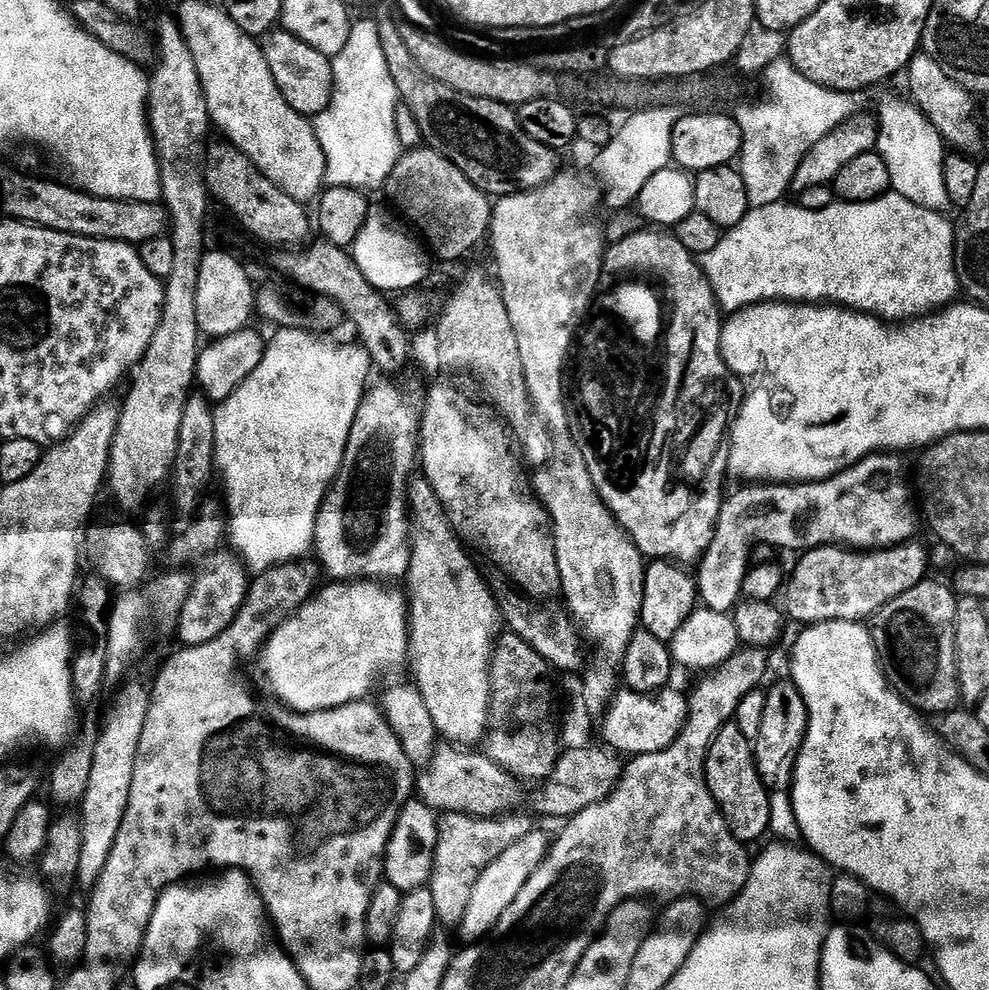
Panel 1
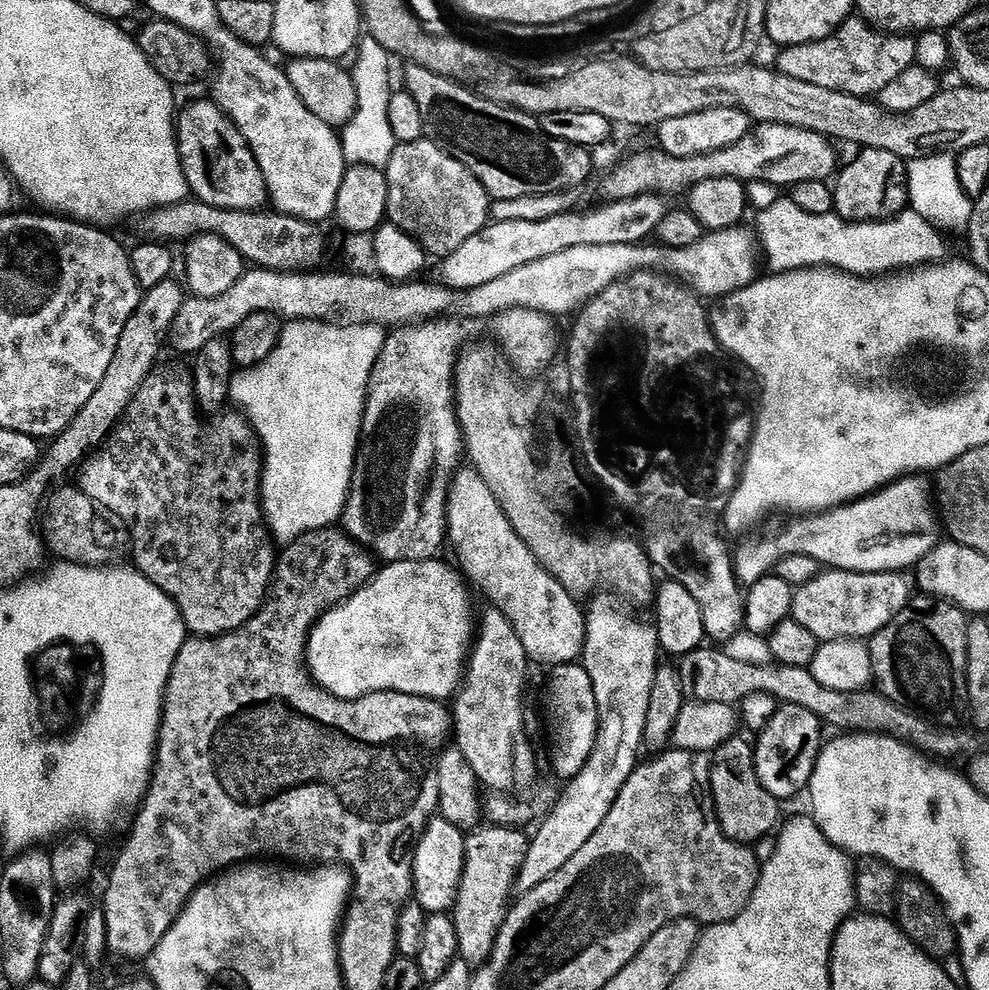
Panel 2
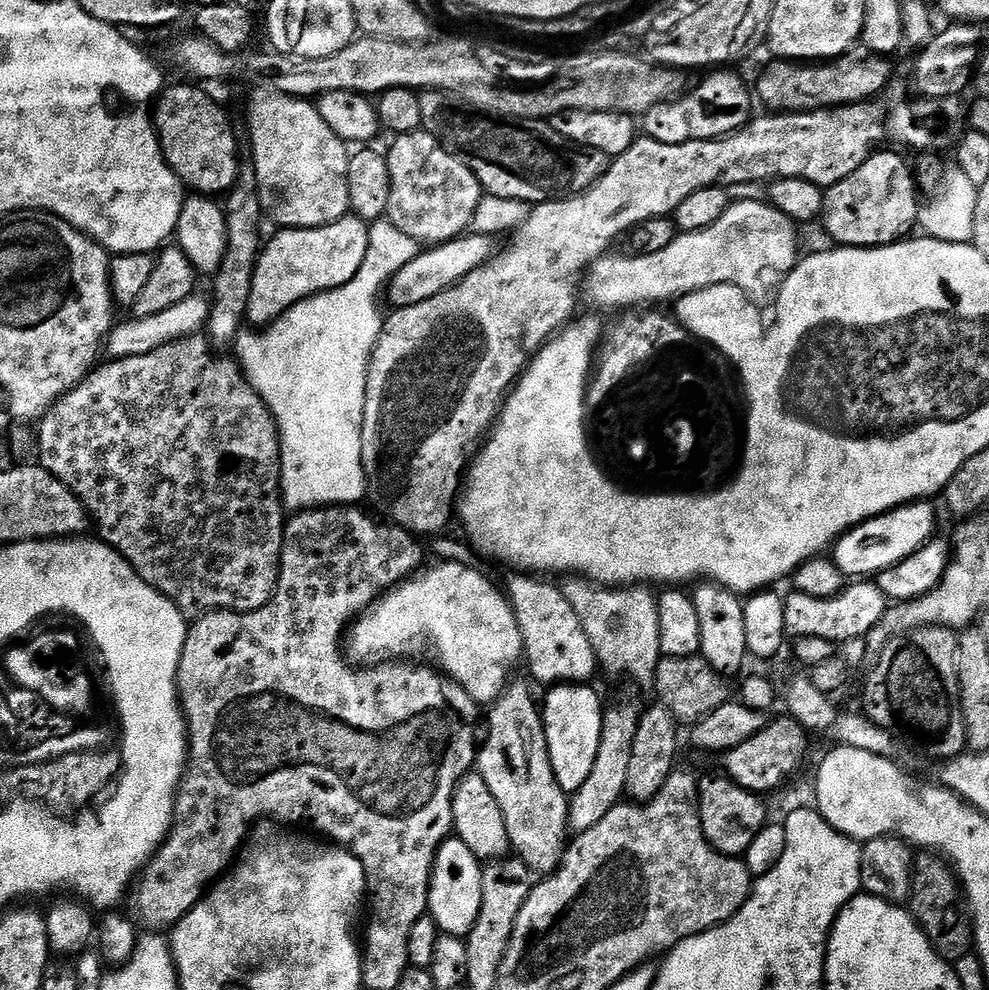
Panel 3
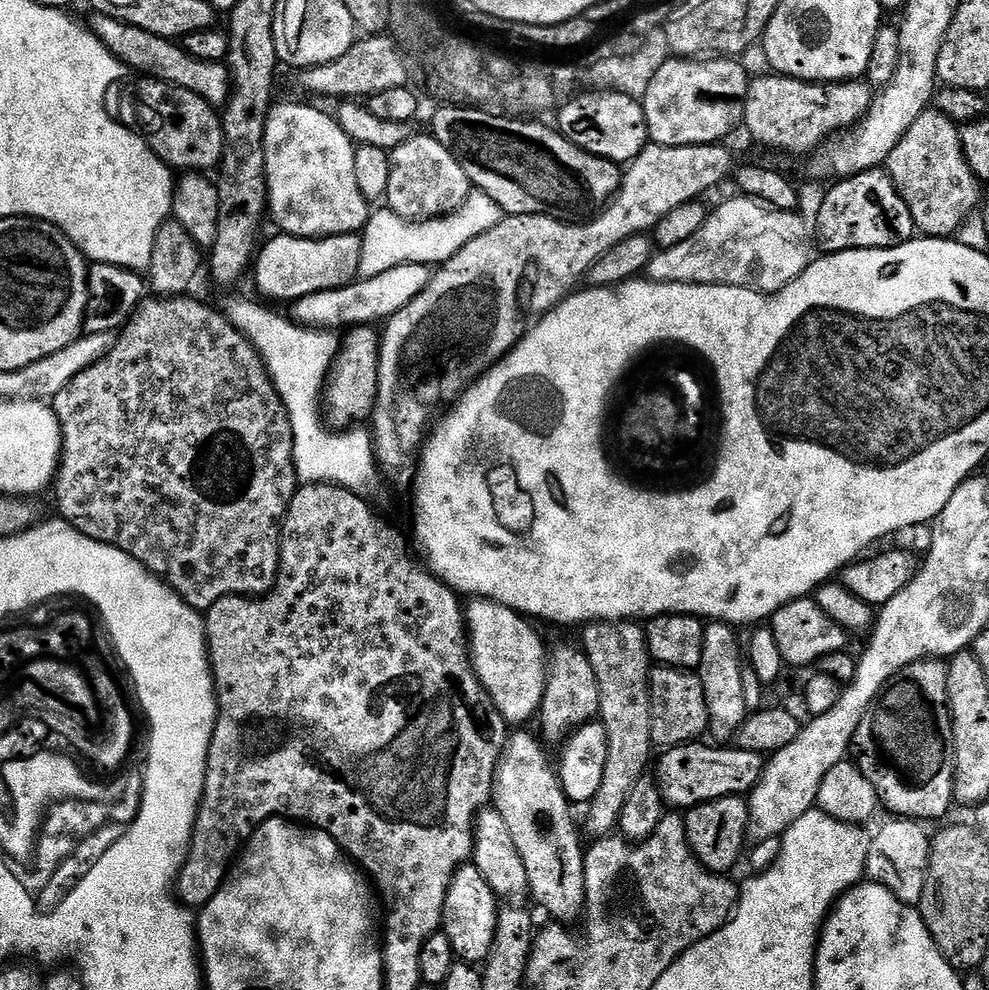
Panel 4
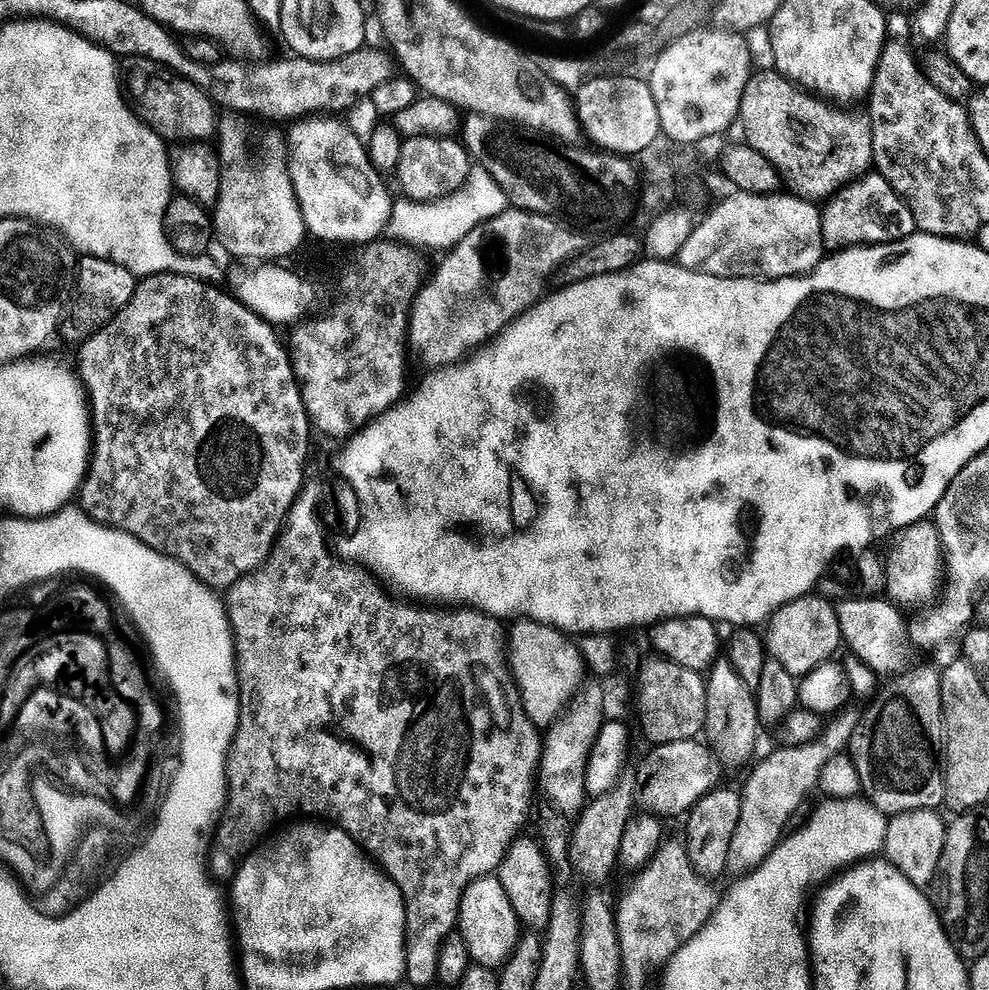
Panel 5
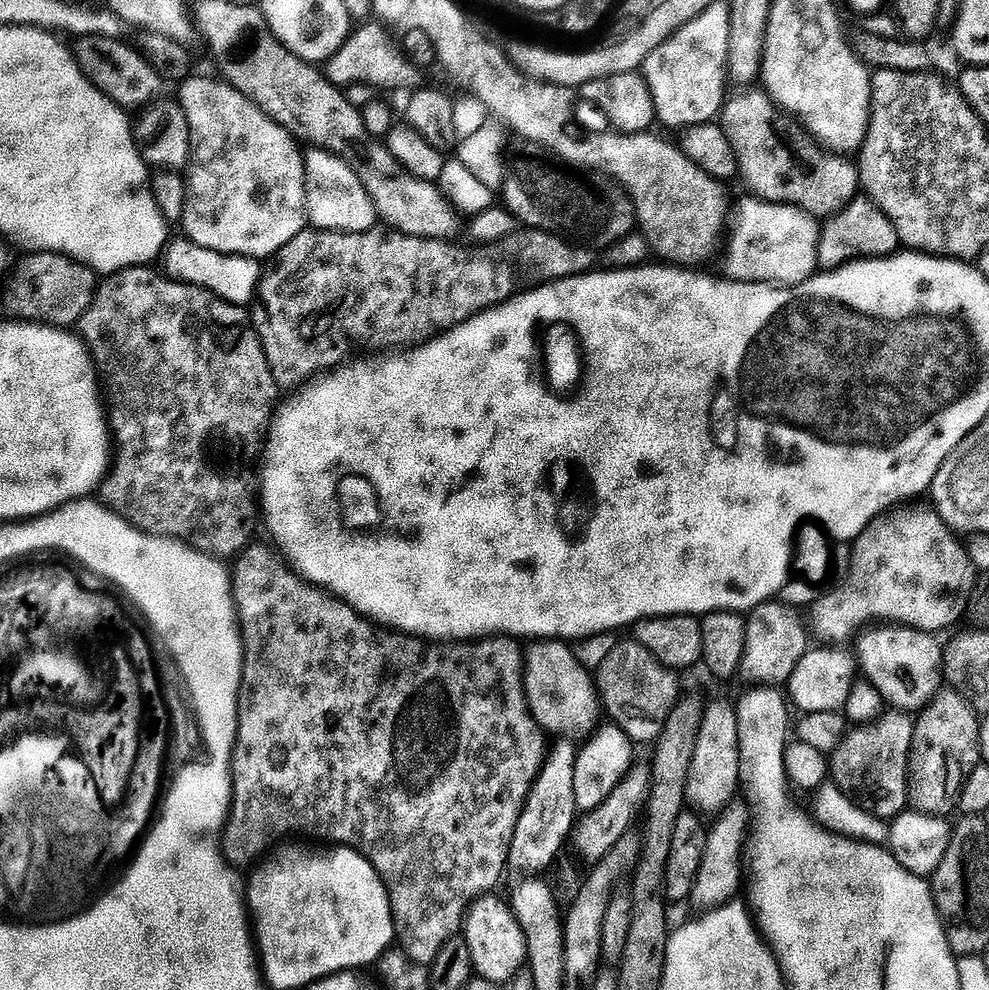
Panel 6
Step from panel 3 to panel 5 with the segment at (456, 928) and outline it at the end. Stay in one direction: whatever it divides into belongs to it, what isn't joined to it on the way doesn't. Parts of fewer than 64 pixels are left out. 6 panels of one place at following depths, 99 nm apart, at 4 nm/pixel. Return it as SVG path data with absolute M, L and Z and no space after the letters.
M495 875L483 876L465 890L460 902L458 935L468 947L471 963L481 964L484 968L503 969L516 951L516 945L522 939L522 925Z

